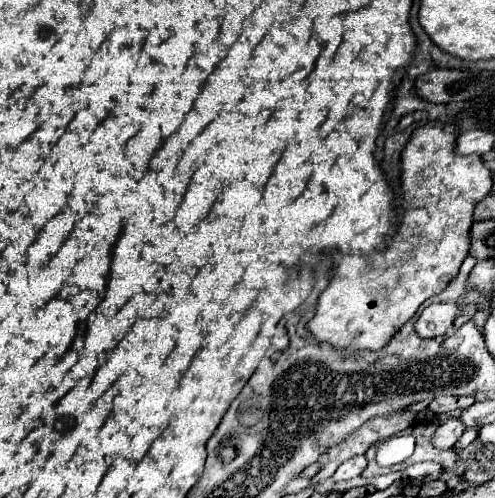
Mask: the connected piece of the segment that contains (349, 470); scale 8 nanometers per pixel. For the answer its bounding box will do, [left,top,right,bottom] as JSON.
[333,455,367,481]

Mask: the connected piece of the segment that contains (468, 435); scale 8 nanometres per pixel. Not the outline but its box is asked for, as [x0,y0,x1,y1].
[453,427,479,453]

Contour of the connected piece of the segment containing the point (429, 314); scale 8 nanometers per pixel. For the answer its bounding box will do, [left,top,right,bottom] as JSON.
[415,303,457,337]

